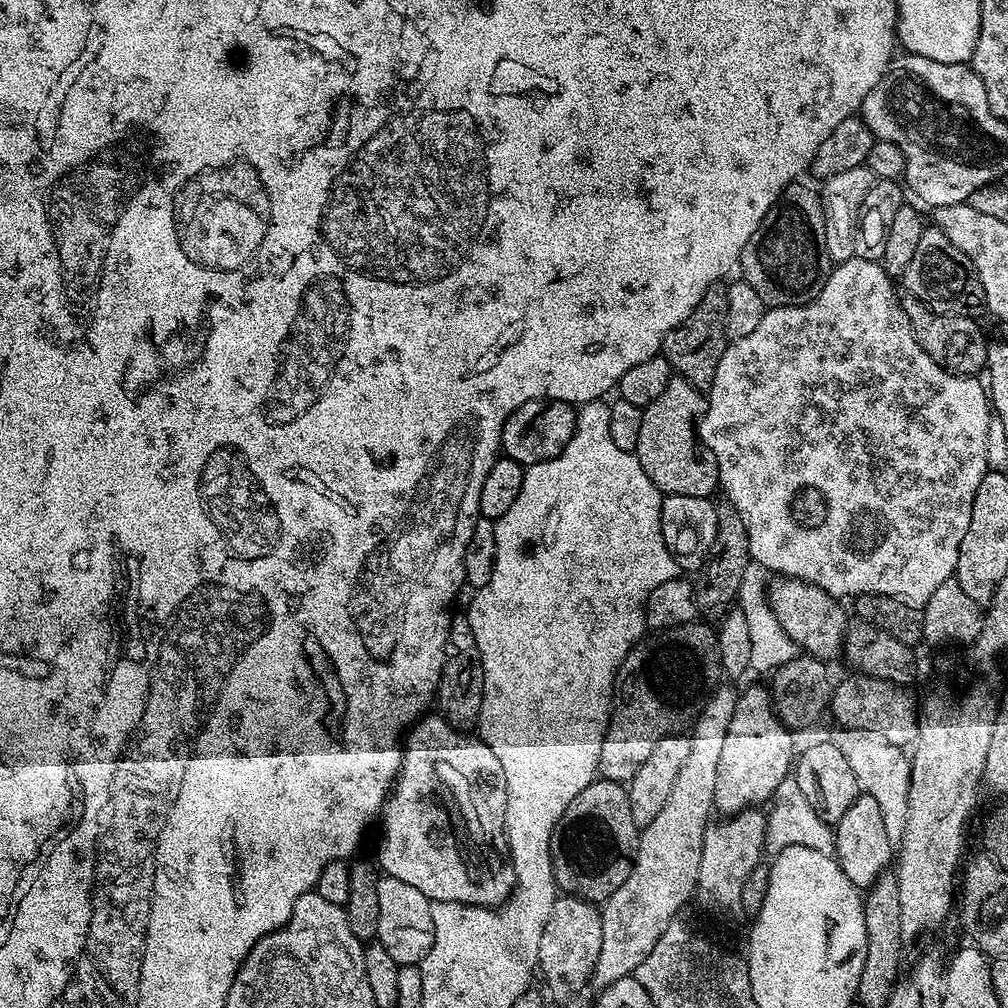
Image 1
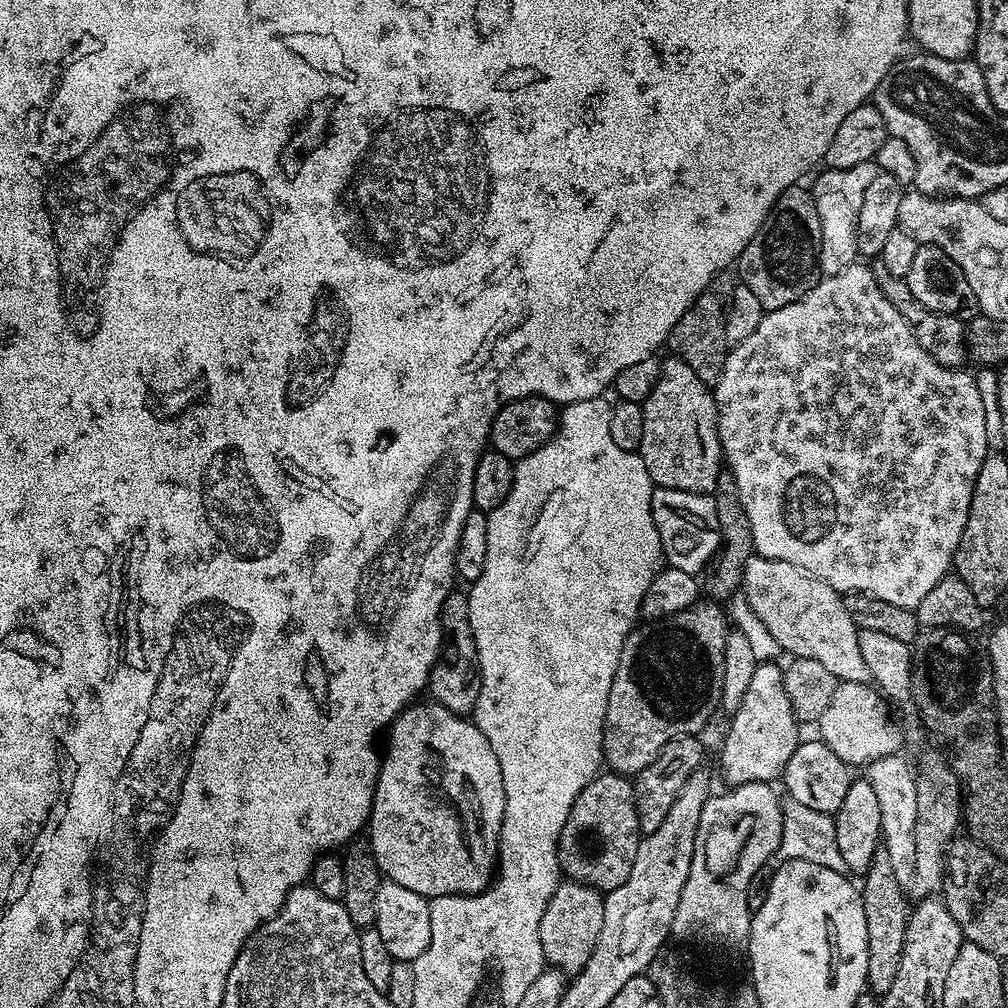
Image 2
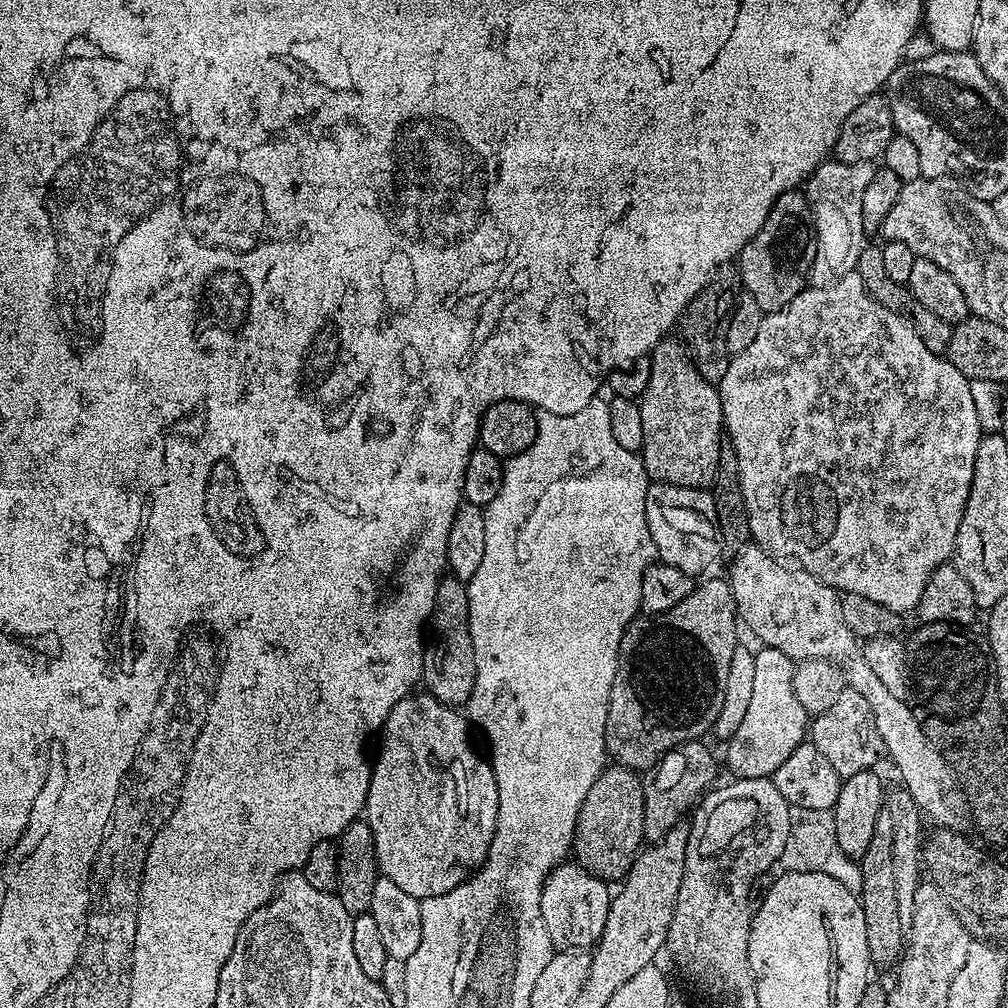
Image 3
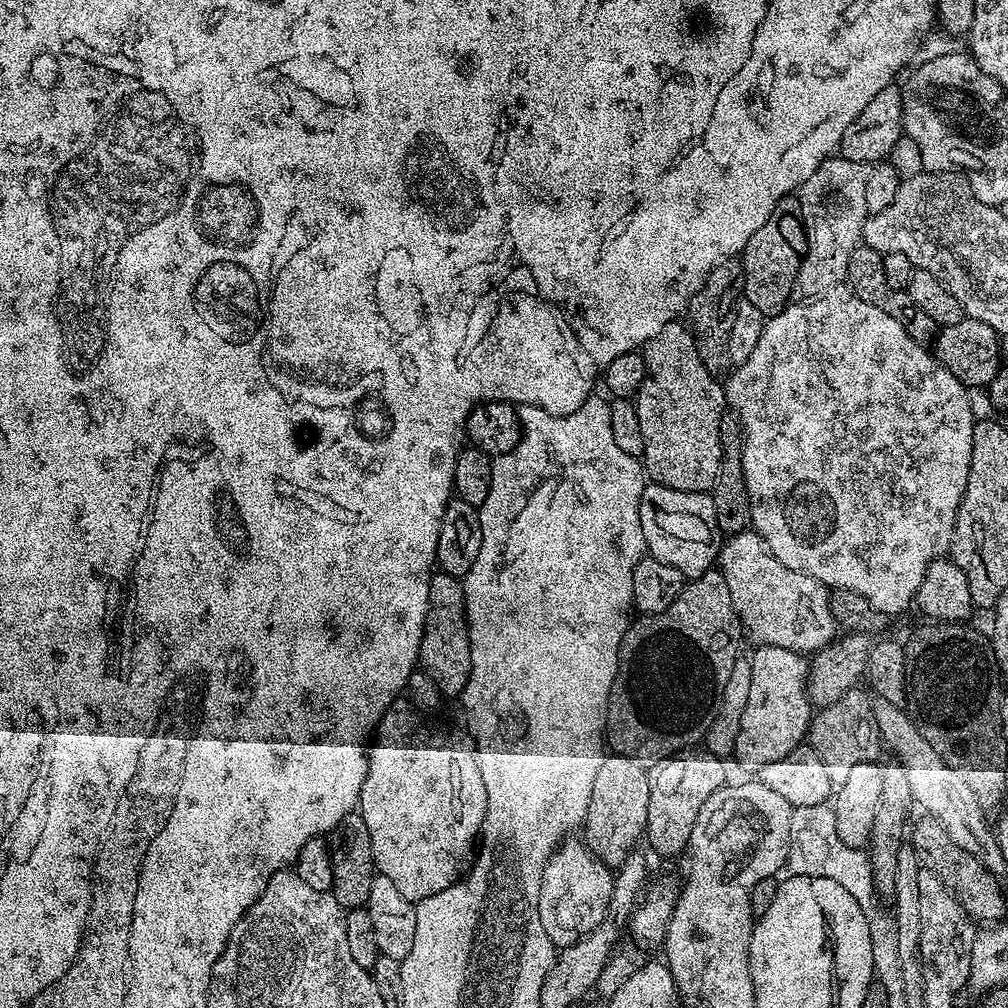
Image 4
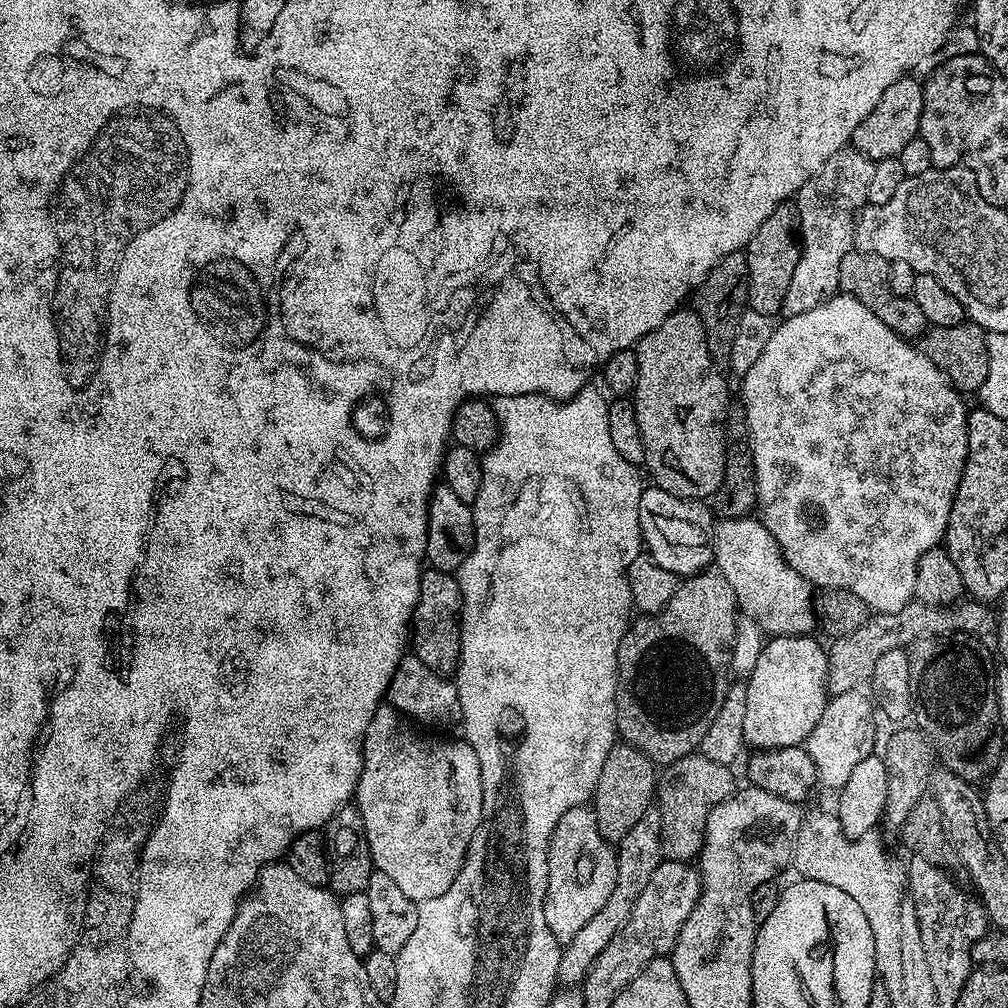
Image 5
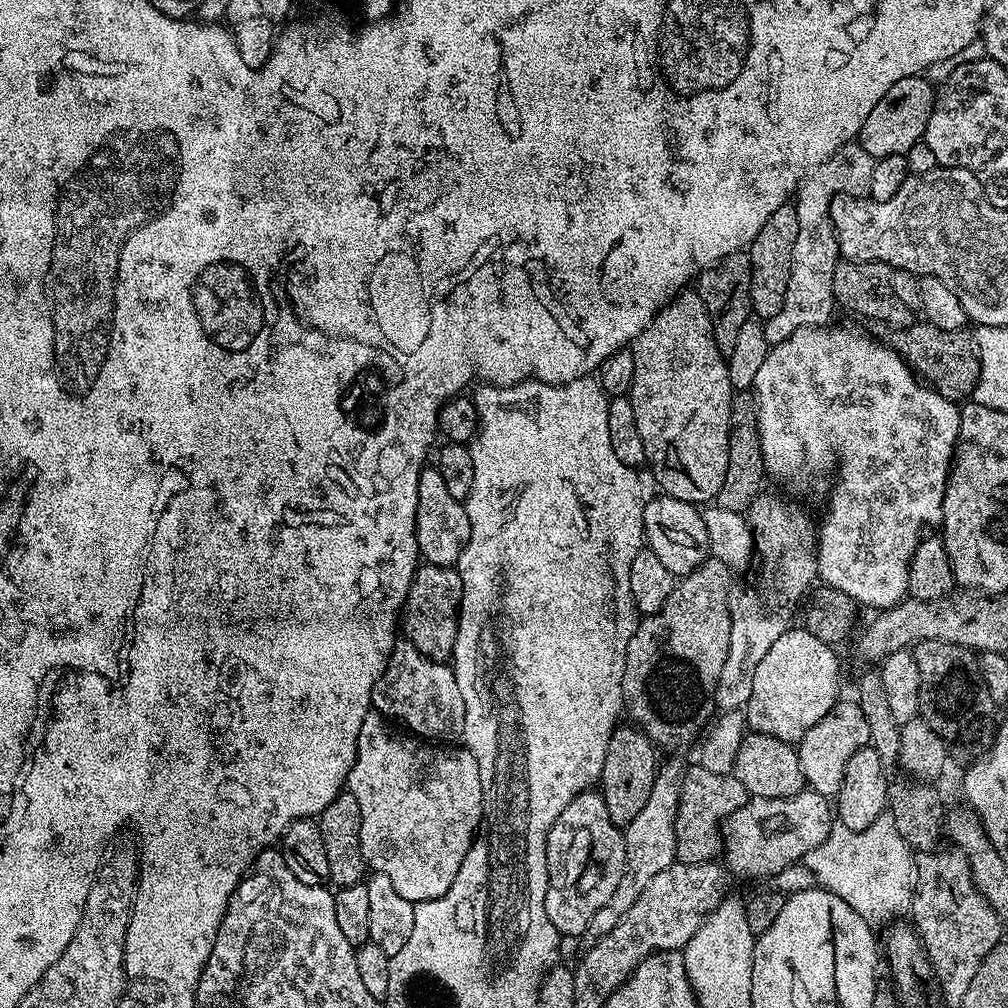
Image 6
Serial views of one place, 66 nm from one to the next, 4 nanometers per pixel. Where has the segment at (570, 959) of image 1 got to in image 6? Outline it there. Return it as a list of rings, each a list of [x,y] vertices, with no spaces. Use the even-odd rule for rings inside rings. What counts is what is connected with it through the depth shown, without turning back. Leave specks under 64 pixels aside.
[[[566,806],[548,831],[546,838],[546,918],[568,938],[580,938],[587,933],[590,918],[610,902],[610,894],[622,882],[626,850],[621,832],[586,832],[586,808]]]

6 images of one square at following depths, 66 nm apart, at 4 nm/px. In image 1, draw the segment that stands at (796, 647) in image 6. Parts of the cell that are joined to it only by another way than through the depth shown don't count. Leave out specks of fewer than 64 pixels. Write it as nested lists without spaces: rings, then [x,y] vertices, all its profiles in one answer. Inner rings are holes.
[[[748,688],[745,692],[741,691],[736,697],[736,705],[734,706],[734,718],[730,718],[730,726],[726,730],[726,739],[722,745],[722,754],[718,757],[718,778],[714,781],[714,808],[717,813],[720,814],[735,814],[744,811],[746,808],[751,808],[753,806],[759,805],[761,802],[759,800],[773,799],[772,791],[783,782],[784,779],[789,779],[790,769],[794,764],[794,751],[792,752],[792,736],[793,733],[788,729],[780,719],[777,718],[775,712],[772,710],[772,697],[770,695],[769,689],[764,688]]]

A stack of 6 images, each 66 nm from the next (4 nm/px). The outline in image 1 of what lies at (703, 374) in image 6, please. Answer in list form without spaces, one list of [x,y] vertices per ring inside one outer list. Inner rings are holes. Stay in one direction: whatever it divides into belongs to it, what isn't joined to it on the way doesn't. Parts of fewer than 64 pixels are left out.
[[[672,378],[666,390],[642,411],[642,431],[634,449],[642,470],[661,493],[670,496],[711,497],[720,483],[720,471],[714,454],[700,438],[698,425],[704,415],[706,396],[689,380]]]

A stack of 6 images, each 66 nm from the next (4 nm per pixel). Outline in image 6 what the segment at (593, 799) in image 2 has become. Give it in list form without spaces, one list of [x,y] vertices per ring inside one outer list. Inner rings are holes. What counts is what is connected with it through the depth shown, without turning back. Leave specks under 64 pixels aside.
[[[618,726],[612,731],[612,737],[606,746],[606,762],[602,766],[598,781],[599,791],[606,802],[606,810],[610,810],[610,818],[621,826],[626,826],[634,822],[634,818],[638,818],[642,806],[646,806],[646,798],[650,798],[650,790],[654,790],[658,771],[656,745],[639,728],[627,727]]]

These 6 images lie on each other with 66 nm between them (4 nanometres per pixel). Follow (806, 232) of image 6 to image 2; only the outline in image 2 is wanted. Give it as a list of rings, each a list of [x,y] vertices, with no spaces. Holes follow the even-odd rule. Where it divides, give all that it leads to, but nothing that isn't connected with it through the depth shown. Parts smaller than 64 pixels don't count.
[[[875,160],[860,162],[858,166],[852,166],[850,168],[833,166],[829,172],[824,172],[817,178],[816,185],[811,185],[810,191],[814,202],[818,206],[818,218],[822,222],[820,270],[824,276],[833,276],[844,270],[846,266],[857,263],[856,231],[858,230],[858,213],[862,207],[862,197],[866,195],[866,189],[869,188],[870,182],[874,182],[874,178],[878,178],[880,171],[880,167],[876,165]]]

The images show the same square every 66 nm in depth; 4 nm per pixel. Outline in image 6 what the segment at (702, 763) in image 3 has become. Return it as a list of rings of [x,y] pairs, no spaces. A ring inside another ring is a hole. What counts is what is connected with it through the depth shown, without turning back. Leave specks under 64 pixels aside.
[[[699,766],[685,771],[680,786],[680,808],[676,811],[676,859],[682,863],[715,861],[722,852],[724,821],[749,800],[746,786],[733,773],[714,774]]]

